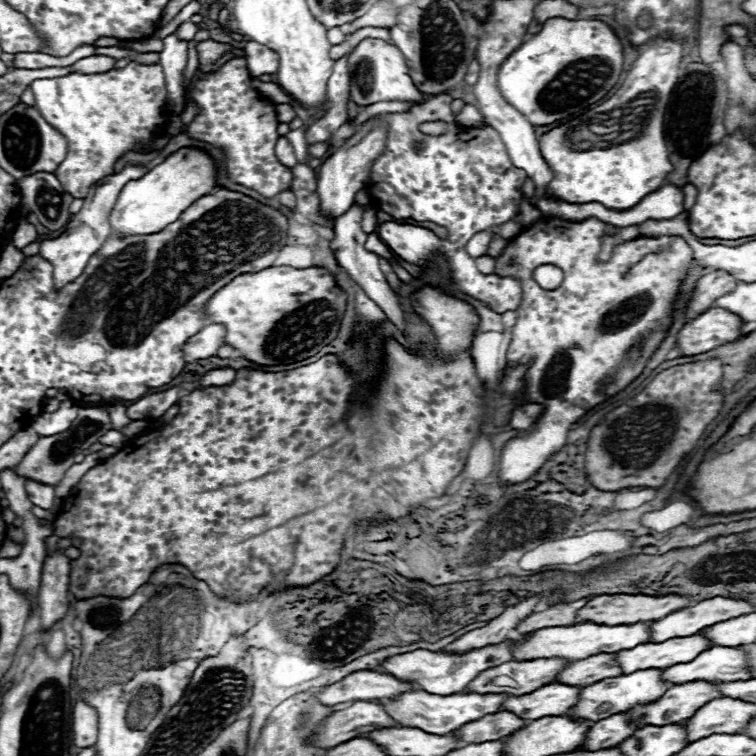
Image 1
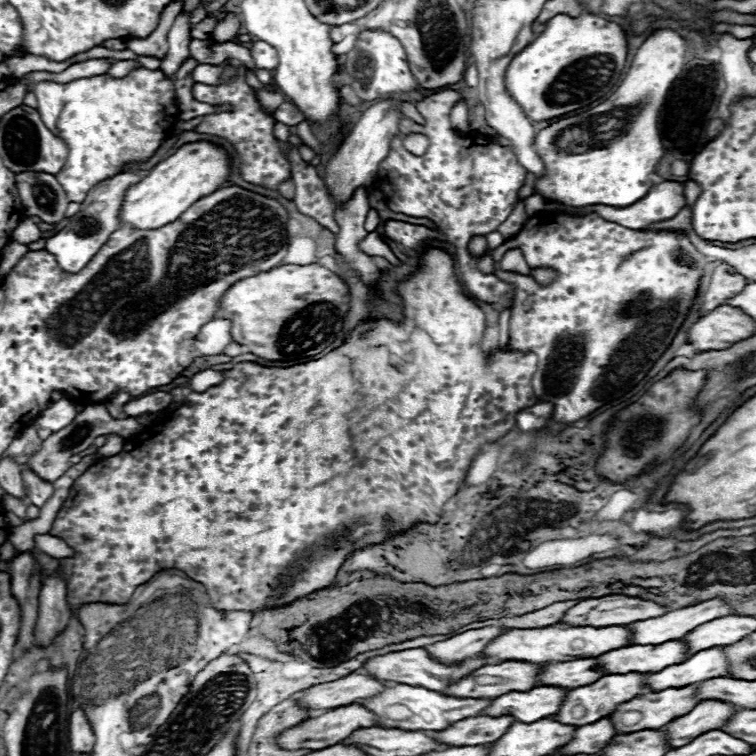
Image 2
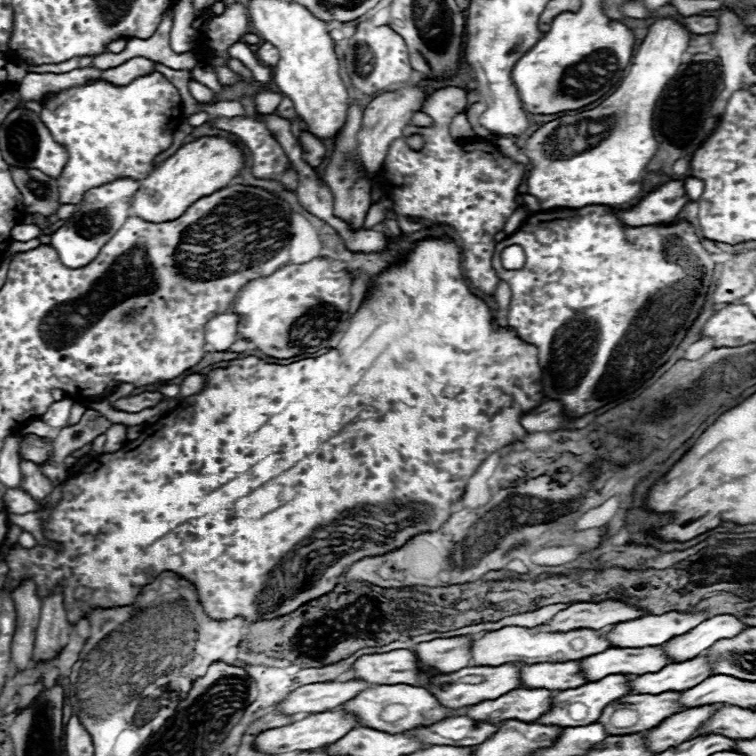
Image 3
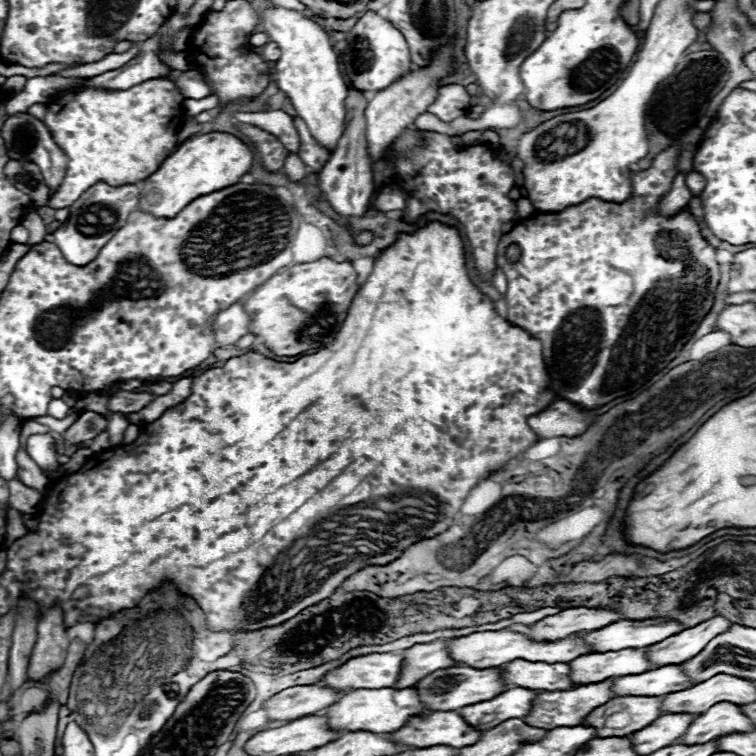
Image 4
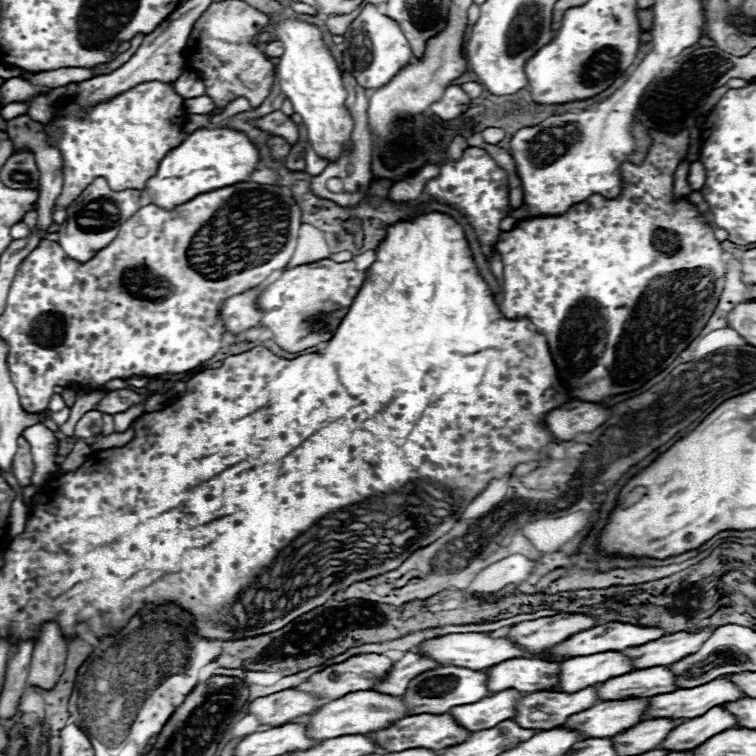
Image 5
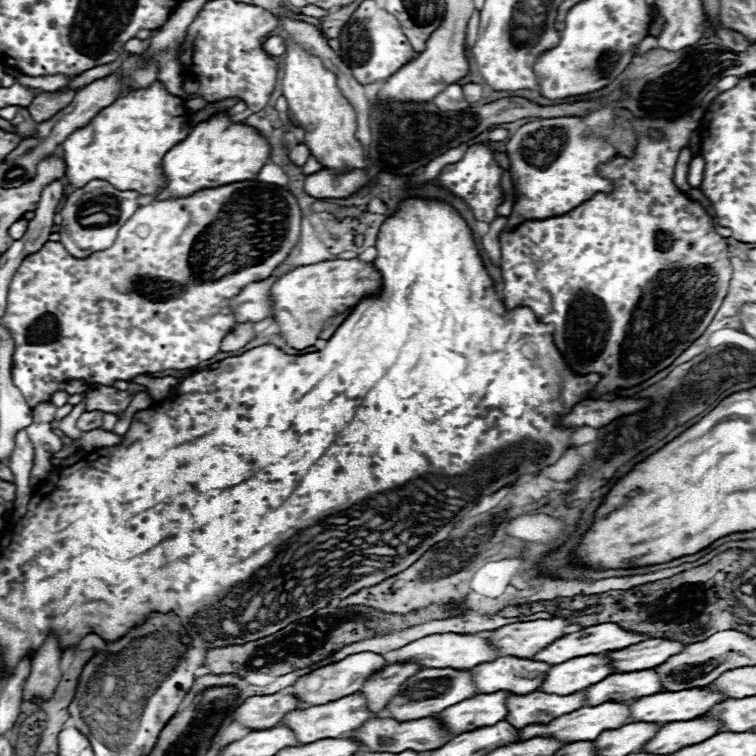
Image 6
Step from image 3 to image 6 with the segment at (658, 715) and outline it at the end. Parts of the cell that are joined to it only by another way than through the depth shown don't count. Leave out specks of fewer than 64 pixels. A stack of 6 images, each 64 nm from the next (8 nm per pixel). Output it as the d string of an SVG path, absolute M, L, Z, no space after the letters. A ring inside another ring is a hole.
M604 702L600 706L582 706L566 716L554 718L550 724L528 724L520 728L518 742L530 740L530 736L550 736L560 742L594 740L604 730L624 726L626 720L628 720L626 704Z

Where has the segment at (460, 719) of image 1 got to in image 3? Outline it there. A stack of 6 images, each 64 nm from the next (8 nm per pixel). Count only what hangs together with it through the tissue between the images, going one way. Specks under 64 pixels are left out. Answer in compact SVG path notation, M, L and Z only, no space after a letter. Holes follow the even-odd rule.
M408 684L366 688L366 692L360 692L358 696L354 696L354 700L348 700L346 704L340 704L338 708L342 708L344 712L356 714L360 718L358 726L366 726L366 728L374 728L374 730L390 732L390 734L406 732L416 726L428 726L428 724L434 724L446 716L462 716L468 710L466 706L458 708L458 710L444 708L438 704L438 700L426 688L408 686Z

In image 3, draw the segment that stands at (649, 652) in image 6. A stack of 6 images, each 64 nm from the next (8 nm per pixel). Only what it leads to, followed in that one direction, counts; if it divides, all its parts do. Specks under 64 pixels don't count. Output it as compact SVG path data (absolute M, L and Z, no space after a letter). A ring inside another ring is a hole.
M720 614L720 616L704 620L702 624L698 624L698 628L692 628L690 632L684 632L682 636L674 636L674 640L668 640L662 648L672 662L692 660L694 656L710 648L716 640L732 638L744 628L748 626L742 624L738 618L730 614Z

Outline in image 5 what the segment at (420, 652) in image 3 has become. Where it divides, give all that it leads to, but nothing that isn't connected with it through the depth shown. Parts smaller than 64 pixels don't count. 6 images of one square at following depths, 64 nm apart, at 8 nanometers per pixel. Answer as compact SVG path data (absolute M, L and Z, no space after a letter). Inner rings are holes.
M406 652L402 660L394 662L390 674L380 682L376 684L372 690L374 692L380 692L380 694L390 694L390 696L400 696L404 694L408 682L418 676L418 672L426 672L430 668L436 668L438 664L432 660L432 658L422 658L418 656L416 652Z

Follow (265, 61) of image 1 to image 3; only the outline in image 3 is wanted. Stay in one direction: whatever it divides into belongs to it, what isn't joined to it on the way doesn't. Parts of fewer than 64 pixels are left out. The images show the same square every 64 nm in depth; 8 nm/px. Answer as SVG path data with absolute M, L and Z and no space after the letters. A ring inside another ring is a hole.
M262 42L258 48L256 48L256 58L266 64L266 66L276 66L278 62L278 50L272 46L272 44L266 44Z

